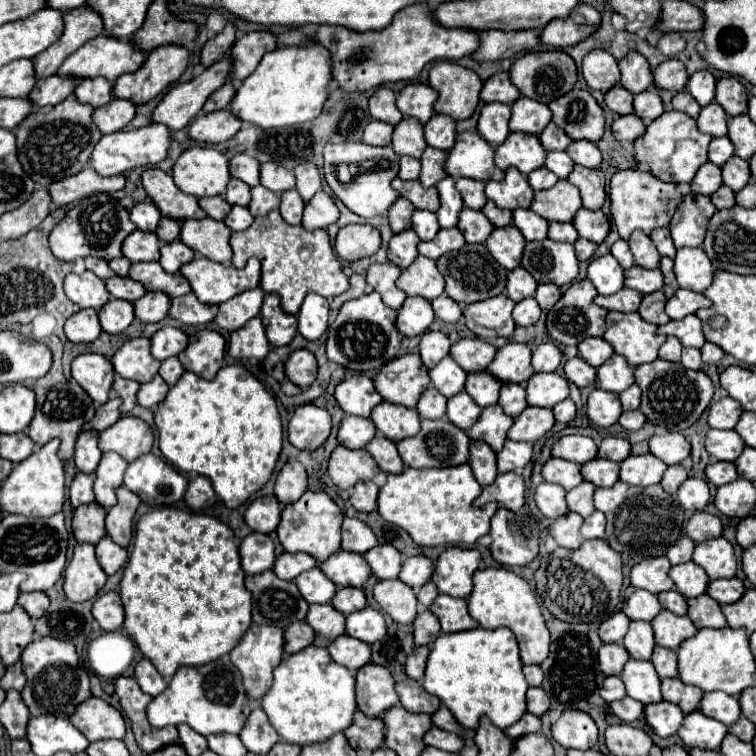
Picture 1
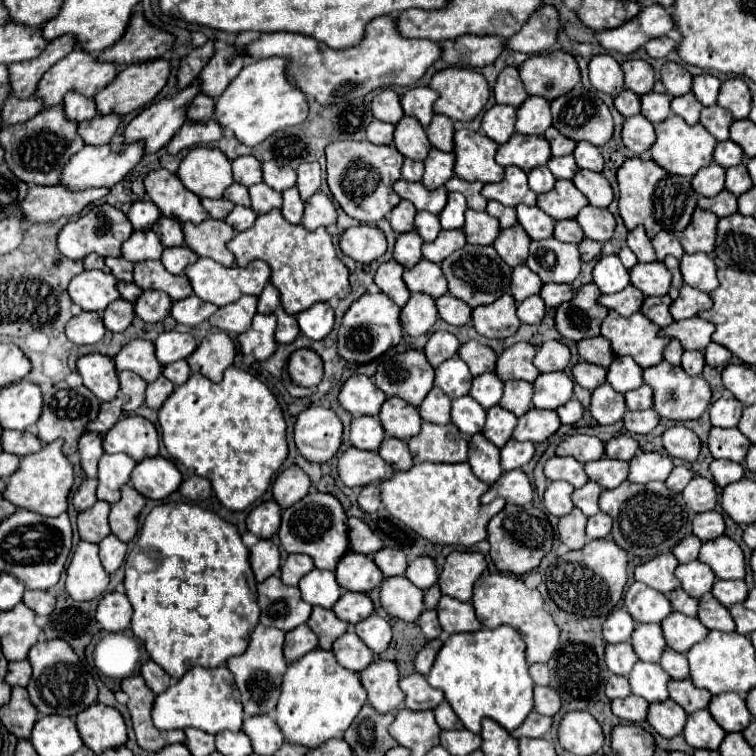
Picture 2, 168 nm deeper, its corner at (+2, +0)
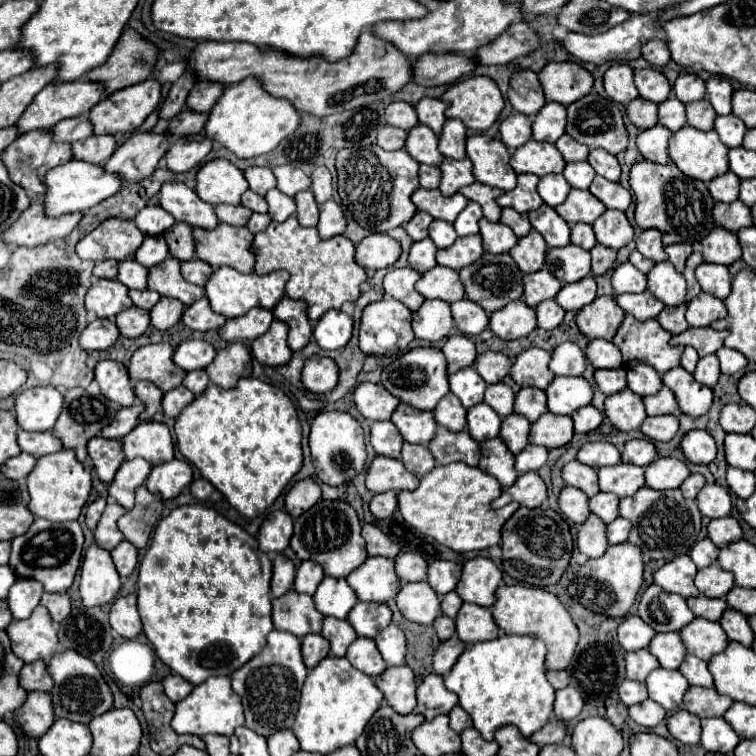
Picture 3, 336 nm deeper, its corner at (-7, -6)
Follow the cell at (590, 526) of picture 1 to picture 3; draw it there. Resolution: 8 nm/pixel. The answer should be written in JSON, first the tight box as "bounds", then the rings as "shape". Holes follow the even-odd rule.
{"bounds":[606,518,630,544],"shape":[[[616,518],[614,522],[610,522],[606,526],[606,536],[610,544],[622,544],[628,540],[628,532],[630,532],[630,522],[624,518]]]}

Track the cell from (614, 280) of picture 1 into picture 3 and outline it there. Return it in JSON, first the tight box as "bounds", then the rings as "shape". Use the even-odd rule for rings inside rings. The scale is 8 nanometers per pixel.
{"bounds":[612,262,646,294],"shape":[[[624,262],[614,268],[612,272],[612,288],[614,294],[624,294],[624,292],[644,292],[646,290],[646,274],[636,270],[630,262]]]}

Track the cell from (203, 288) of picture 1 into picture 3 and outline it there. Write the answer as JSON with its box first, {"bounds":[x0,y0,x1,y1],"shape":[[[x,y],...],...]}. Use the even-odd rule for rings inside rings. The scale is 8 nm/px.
{"bounds":[204,266,290,318],"shape":[[[220,266],[210,274],[210,278],[204,284],[204,290],[206,290],[206,298],[210,300],[210,306],[216,314],[224,314],[226,318],[236,318],[256,306],[272,310],[276,306],[276,302],[284,296],[284,286],[286,286],[288,278],[290,278],[290,274],[286,270],[276,270],[276,272],[260,276],[256,272],[242,274],[230,266]]]}

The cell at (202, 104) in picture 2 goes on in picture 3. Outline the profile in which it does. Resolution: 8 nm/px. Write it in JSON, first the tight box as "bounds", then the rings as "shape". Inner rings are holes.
{"bounds":[168,110,208,136],"shape":[[[182,110],[178,116],[174,116],[174,120],[170,120],[168,130],[172,130],[174,136],[190,136],[190,134],[200,134],[204,132],[208,114],[202,112],[194,112],[194,110]]]}

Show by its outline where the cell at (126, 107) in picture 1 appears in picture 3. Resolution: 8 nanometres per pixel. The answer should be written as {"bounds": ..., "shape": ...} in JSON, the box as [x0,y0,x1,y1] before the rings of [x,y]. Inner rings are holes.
{"bounds":[72,134,116,164],"shape":[[[94,134],[94,136],[86,138],[84,142],[74,142],[72,150],[74,150],[76,160],[102,164],[116,150],[116,140],[114,140],[112,134],[102,134],[102,136]]]}

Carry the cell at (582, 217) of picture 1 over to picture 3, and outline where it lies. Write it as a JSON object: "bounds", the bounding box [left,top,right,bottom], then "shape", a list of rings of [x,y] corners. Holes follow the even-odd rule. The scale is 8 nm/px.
{"bounds":[592,210,634,250],"shape":[[[606,210],[600,218],[596,218],[592,228],[600,244],[615,250],[626,246],[634,236],[634,230],[626,220],[626,214],[620,210]]]}

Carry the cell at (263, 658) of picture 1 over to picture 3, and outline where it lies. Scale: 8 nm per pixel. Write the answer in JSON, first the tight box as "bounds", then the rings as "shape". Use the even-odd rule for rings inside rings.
{"bounds":[232,630,308,736],"shape":[[[272,630],[268,634],[266,648],[232,674],[232,688],[236,690],[236,694],[242,696],[246,726],[262,736],[274,734],[276,730],[290,728],[294,722],[294,714],[306,674],[308,670],[300,654],[300,638],[288,632]]]}

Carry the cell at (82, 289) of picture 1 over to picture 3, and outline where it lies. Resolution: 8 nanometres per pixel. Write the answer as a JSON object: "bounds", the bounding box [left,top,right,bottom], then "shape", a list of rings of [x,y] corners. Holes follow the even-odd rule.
{"bounds":[86,280,130,318],"shape":[[[96,280],[86,292],[86,310],[96,312],[98,318],[112,318],[130,306],[128,288],[118,280]]]}

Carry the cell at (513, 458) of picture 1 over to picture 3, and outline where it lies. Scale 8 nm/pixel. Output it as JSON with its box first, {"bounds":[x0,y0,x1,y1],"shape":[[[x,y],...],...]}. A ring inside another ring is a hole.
{"bounds":[514,444,548,474],"shape":[[[528,444],[520,454],[516,454],[514,468],[518,474],[530,472],[530,470],[540,470],[546,464],[546,458],[548,458],[548,448]]]}

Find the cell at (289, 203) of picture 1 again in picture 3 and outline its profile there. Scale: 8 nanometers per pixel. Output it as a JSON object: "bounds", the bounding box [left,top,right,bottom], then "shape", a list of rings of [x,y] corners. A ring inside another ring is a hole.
{"bounds":[294,190,318,226],"shape":[[[304,190],[302,194],[296,194],[294,200],[296,200],[296,218],[300,226],[316,226],[318,204],[314,200],[314,194],[310,190]]]}

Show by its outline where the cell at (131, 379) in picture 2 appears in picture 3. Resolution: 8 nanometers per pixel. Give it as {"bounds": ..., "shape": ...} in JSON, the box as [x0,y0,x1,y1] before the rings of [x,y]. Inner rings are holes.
{"bounds":[134,380,162,420],"shape":[[[140,380],[134,386],[136,396],[144,402],[144,412],[140,414],[140,420],[150,420],[158,410],[160,410],[160,400],[162,400],[162,390],[154,386],[148,380]]]}

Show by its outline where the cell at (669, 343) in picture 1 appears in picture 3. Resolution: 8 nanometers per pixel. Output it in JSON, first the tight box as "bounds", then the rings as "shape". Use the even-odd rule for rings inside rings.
{"bounds":[680,346,698,372],"shape":[[[686,346],[684,354],[682,354],[682,360],[680,360],[680,366],[682,366],[684,370],[688,370],[688,372],[694,372],[696,362],[698,362],[698,354],[696,354],[696,350],[692,350],[692,346]]]}

